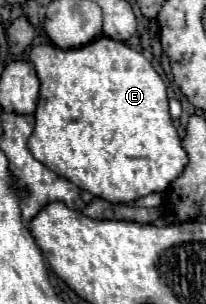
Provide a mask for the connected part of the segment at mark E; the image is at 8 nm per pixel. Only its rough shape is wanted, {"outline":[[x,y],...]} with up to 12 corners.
{"outline":[[112,38],[32,46],[28,150],[112,204],[188,154],[166,86]]}

